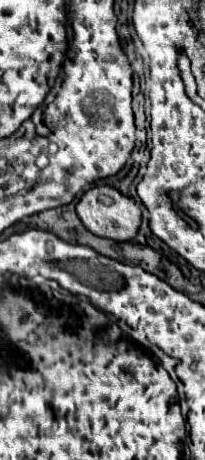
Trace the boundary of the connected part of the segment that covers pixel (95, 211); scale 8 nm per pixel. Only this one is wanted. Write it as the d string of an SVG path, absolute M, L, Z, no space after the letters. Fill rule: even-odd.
M99 185L89 189L77 203L77 215L81 223L95 235L107 237L113 241L129 241L135 237L139 225L141 225L141 209L135 205L133 199L121 195L117 189L109 185Z

